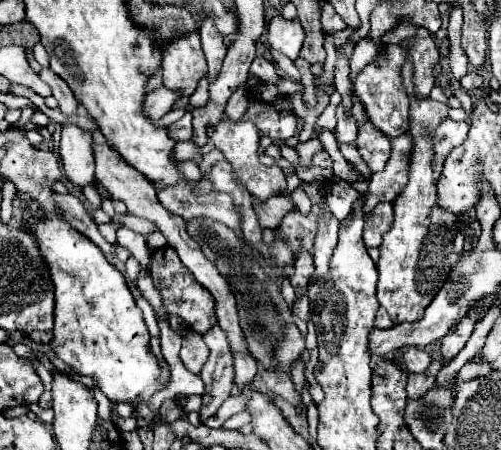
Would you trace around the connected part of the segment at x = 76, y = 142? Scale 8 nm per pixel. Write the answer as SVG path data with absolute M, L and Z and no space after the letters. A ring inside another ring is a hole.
M64 123L58 153L64 167L64 175L74 185L84 187L94 181L94 151L90 131L74 123Z

